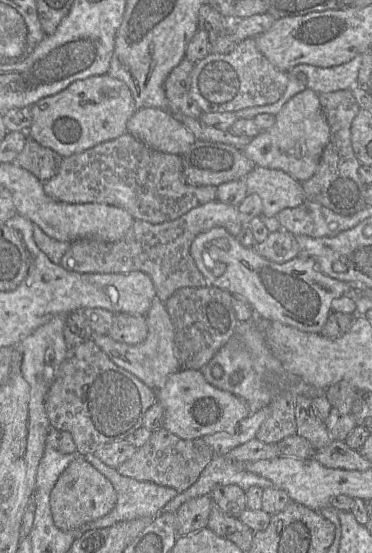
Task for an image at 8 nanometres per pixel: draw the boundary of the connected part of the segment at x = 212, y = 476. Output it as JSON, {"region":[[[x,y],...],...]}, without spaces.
{"region":[[[215,456],[204,468],[198,480],[168,502],[157,515],[167,512],[176,513],[185,502],[200,496],[211,495],[218,485],[237,485],[245,492],[252,486],[262,489],[273,486],[269,479],[247,471],[243,463],[245,462],[236,462],[226,456]]]}

